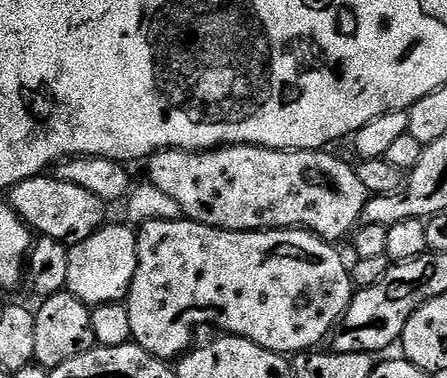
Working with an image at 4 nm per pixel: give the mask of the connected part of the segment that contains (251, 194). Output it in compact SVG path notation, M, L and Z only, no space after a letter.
M233 145L231 147L218 147L210 151L183 151L181 147L171 147L165 151L158 151L147 160L148 175L147 182L153 183L161 193L167 193L174 201L178 201L180 214L185 219L191 219L194 223L210 225L223 231L287 231L299 229L312 231L320 239L325 239L333 245L339 244L339 239L344 239L357 230L360 223L360 214L364 211L365 205L370 198L368 190L358 181L358 173L353 164L343 163L336 155L327 155L327 150L318 151L271 151L268 147L250 147L247 145Z

